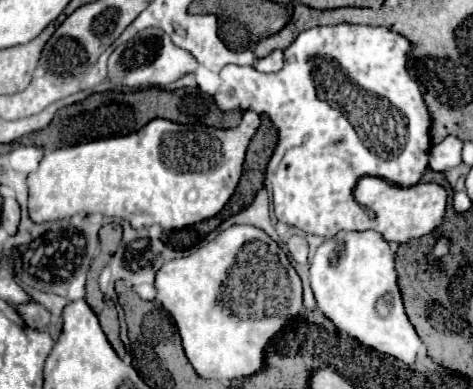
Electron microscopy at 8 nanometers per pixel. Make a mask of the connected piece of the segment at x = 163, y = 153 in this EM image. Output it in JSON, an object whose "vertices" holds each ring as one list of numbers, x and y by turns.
{"vertices":[[246,112,242,122,232,130,218,130,202,124,182,126,178,122,170,122,164,118,156,118,148,122,142,130,116,136,84,142,78,146,66,146,52,150,44,156,38,170,28,174,28,212,34,222,70,218,78,212,100,212,104,216,118,216,132,224,132,228,144,228,152,224,160,224,166,230,186,228,208,218,214,218,224,210,228,200,232,198,240,176,244,154,260,128,260,116,256,112]]}

